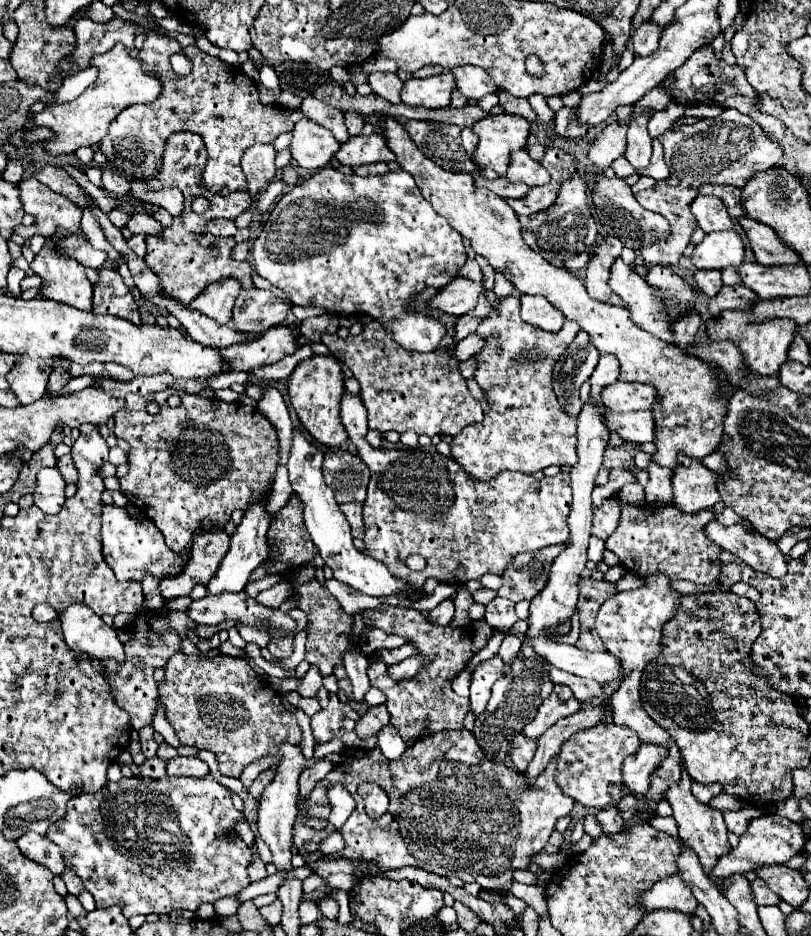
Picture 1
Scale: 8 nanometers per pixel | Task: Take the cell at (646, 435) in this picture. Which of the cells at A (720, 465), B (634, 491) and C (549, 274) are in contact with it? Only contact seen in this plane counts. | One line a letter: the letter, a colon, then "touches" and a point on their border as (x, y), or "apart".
A: apart
B: apart
C: touches (655, 424)

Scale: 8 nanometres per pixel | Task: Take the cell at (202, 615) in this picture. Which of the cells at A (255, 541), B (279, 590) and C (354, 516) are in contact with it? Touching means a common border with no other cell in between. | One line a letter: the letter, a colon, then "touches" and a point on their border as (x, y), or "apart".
A: touches (225, 591)
B: touches (265, 604)
C: apart

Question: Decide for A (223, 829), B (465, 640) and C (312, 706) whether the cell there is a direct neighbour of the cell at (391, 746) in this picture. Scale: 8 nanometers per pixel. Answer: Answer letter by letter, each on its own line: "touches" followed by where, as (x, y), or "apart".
A: apart
B: touches (399, 734)
C: apart

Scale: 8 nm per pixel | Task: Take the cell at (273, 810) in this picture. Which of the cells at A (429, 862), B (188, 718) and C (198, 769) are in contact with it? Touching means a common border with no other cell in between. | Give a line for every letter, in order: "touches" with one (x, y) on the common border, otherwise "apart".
A: touches (294, 821)
B: touches (288, 743)
C: apart

